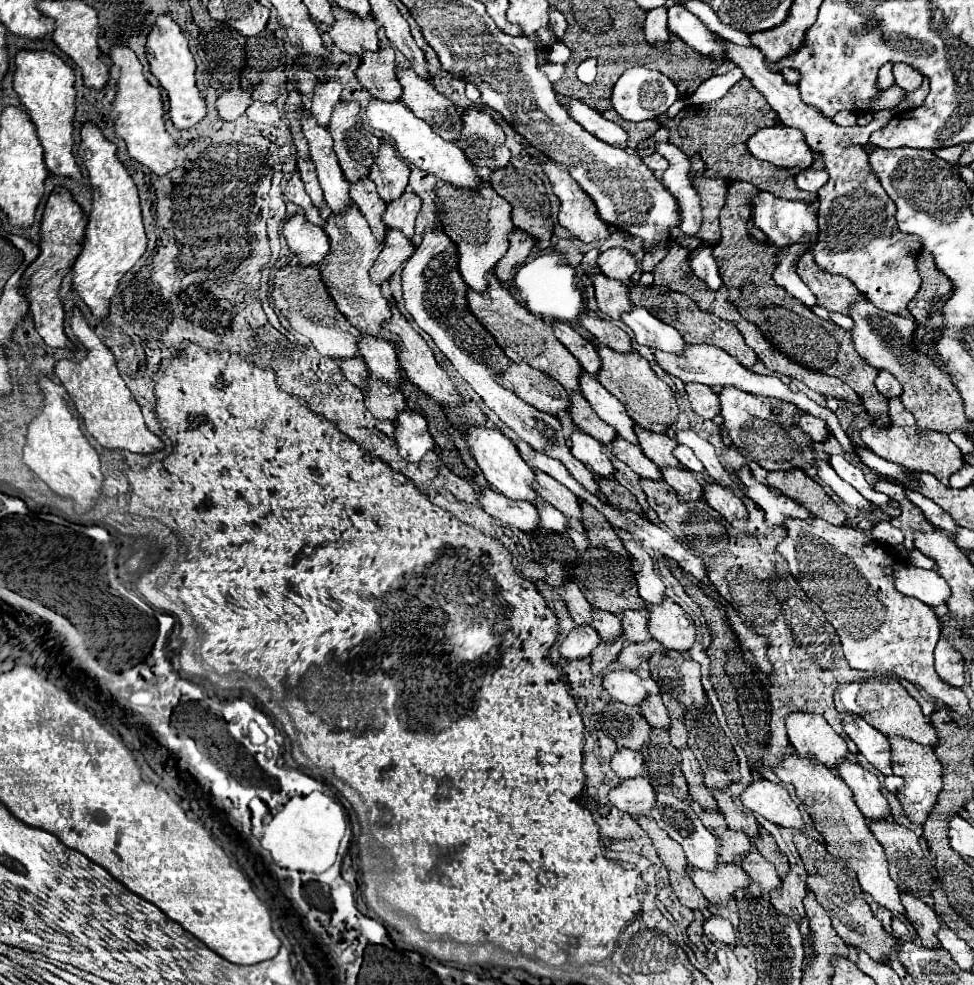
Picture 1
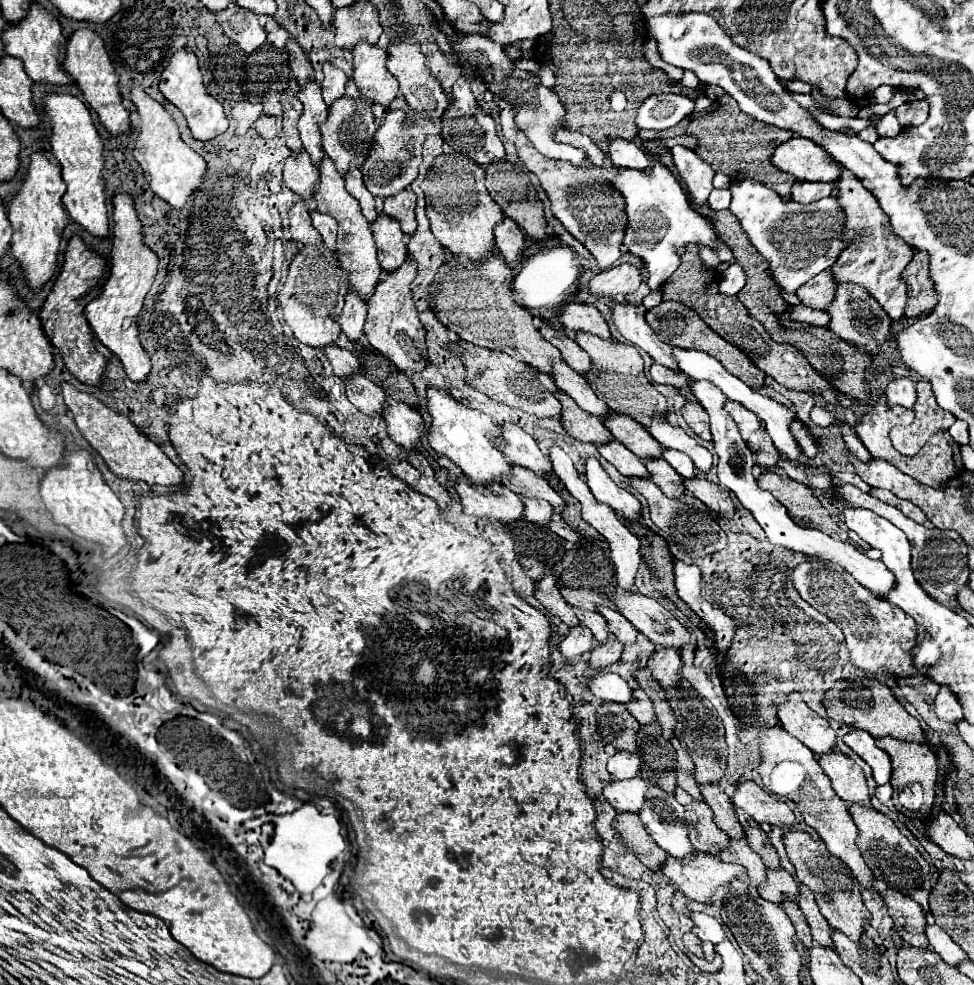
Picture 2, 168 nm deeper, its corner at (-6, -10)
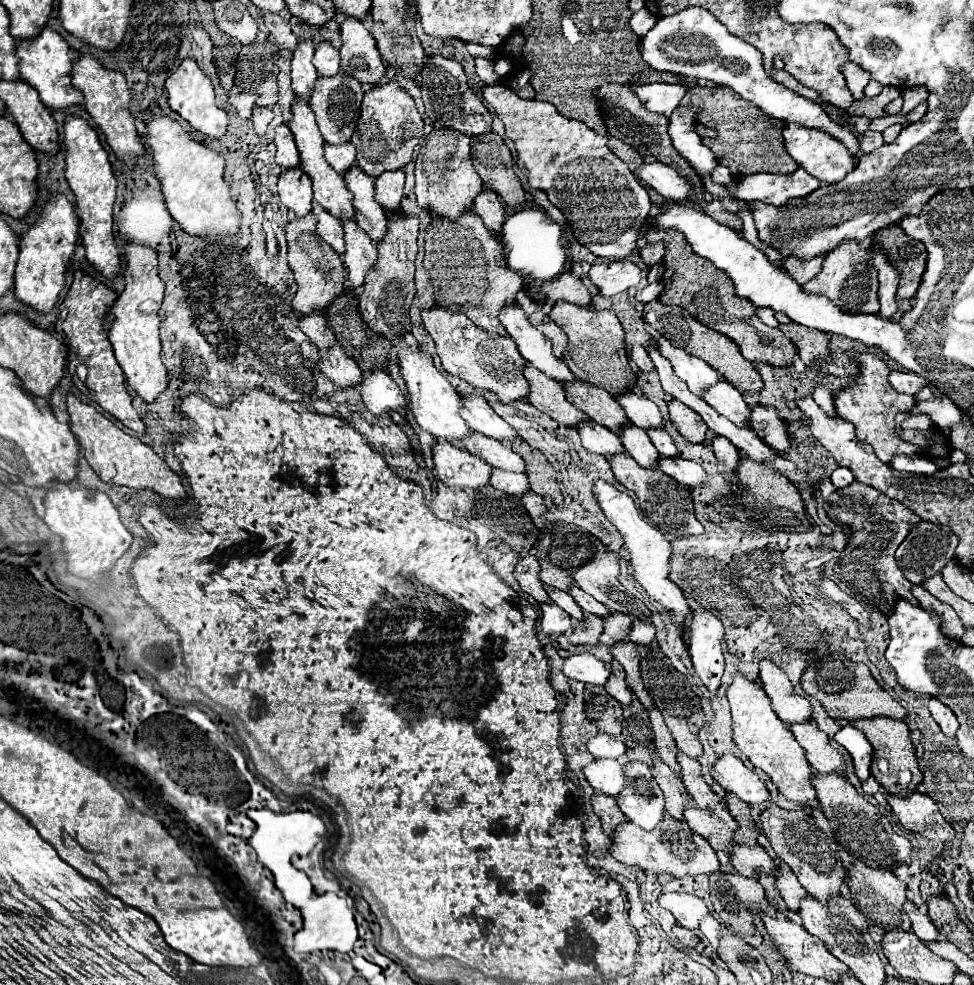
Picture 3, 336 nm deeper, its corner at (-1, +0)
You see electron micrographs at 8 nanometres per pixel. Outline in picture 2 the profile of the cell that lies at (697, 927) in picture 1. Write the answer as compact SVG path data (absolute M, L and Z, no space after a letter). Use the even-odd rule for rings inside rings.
M685 933L685 935L683 935L683 943L685 943L687 951L695 953L697 957L703 957L703 949L701 949L701 941L699 941L699 937L697 937L695 933Z

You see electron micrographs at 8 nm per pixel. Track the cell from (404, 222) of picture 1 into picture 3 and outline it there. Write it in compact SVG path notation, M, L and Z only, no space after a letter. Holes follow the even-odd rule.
M388 171L376 177L374 181L374 197L388 211L396 211L400 207L402 189L404 189L404 171Z

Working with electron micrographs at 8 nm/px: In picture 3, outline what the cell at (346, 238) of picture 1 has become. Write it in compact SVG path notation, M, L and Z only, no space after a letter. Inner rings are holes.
M294 97L290 113L292 113L292 117L288 121L288 127L290 127L292 135L294 135L294 141L296 141L296 147L298 147L298 153L300 153L300 167L304 169L304 173L310 175L310 179L314 183L314 199L328 213L332 213L334 217L340 217L340 215L354 217L354 211L352 211L352 193L344 187L344 179L324 159L324 139L322 139L322 135L318 131L316 117L314 117L310 105L302 97Z

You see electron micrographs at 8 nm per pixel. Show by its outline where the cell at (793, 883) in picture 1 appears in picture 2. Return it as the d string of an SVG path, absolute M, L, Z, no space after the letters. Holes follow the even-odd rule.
M785 869L767 871L767 883L763 887L759 887L759 895L767 901L773 903L783 903L787 897L797 897L797 887L799 881L795 879L795 875L787 873Z

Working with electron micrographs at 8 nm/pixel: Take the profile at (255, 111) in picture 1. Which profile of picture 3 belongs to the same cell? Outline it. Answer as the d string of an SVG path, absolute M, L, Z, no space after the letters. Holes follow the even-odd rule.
M255 105L250 120L253 121L253 129L258 135L264 135L273 119L273 111L270 107Z

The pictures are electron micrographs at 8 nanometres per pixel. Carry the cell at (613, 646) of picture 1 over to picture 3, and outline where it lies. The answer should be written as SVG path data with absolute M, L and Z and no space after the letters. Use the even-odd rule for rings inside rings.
M584 613L584 621L580 621L570 637L576 643L598 643L598 637L602 635L602 619L590 613Z

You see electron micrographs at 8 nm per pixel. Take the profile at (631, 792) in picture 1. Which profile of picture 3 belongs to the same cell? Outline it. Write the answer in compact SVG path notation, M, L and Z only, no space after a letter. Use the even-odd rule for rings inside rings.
M594 759L584 767L584 777L596 793L618 795L624 785L624 769L614 759Z

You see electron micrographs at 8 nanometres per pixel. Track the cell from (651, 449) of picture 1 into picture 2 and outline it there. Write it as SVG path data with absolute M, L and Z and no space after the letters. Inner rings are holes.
M609 415L605 419L605 427L609 427L611 435L641 459L661 459L663 447L657 443L657 439L653 439L647 429L643 429L637 421L629 419L627 415Z

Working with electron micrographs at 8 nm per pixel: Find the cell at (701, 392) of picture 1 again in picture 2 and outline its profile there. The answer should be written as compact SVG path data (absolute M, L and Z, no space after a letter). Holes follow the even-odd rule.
M689 401L683 405L681 409L687 425L705 441L711 439L711 431L709 431L709 415L705 415L705 409L701 407L701 403L697 401Z

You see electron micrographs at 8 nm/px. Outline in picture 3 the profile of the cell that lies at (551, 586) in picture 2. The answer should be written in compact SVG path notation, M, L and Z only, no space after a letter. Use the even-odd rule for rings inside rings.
M526 555L526 557L518 559L518 563L514 567L514 577L518 579L522 591L532 595L536 601L544 603L544 601L550 601L550 599L544 593L544 587L542 587L538 573L540 573L540 565L538 565L534 555Z

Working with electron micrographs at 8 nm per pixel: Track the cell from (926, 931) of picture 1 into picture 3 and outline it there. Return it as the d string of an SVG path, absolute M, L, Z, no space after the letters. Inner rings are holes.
M854 861L848 871L848 891L850 899L856 905L856 909L872 923L880 925L882 929L902 929L910 931L910 919L904 913L904 901L906 901L906 885L890 871L886 869L872 869L864 865L862 861Z

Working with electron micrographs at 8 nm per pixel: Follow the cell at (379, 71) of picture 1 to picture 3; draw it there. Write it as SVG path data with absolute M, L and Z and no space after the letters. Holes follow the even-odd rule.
M344 17L340 25L342 47L340 65L342 71L352 75L364 85L376 85L382 81L386 67L376 49L376 41L356 17Z

